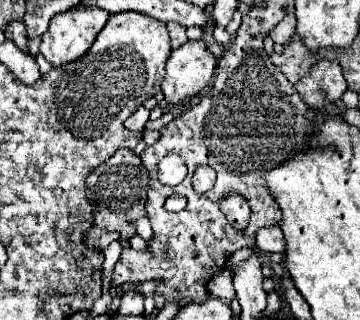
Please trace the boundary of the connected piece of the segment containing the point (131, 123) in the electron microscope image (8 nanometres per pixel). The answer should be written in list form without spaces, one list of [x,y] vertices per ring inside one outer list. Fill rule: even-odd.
[[[141,106],[141,108],[137,108],[137,112],[133,112],[133,114],[125,120],[125,128],[133,130],[133,132],[143,132],[147,120],[149,120],[149,110],[147,110],[145,106]]]

